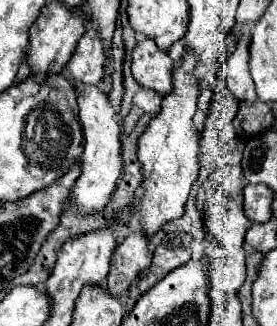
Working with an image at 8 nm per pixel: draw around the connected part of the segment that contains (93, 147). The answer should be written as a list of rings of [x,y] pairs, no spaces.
[[[80,86],[78,94],[78,106],[80,106],[80,122],[84,128],[84,152],[82,152],[82,174],[76,180],[72,188],[70,202],[78,206],[80,212],[92,214],[94,210],[102,210],[118,180],[122,178],[122,140],[120,140],[120,122],[118,114],[108,98],[108,94],[100,86]]]

